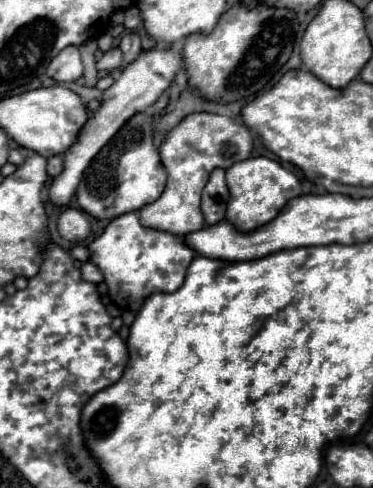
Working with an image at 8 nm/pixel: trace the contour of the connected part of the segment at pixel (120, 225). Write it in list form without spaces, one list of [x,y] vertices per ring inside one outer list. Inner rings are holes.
[[[131,211],[113,219],[105,231],[89,245],[91,261],[103,271],[111,299],[131,311],[139,311],[151,293],[171,293],[185,281],[185,267],[189,267],[195,251],[189,249],[181,237],[165,231],[149,229],[139,223],[139,213]]]

